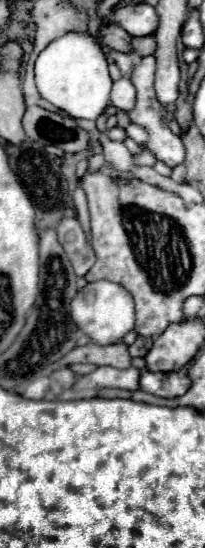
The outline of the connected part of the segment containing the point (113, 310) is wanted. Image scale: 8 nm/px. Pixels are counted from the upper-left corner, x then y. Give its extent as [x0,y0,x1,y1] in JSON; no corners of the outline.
[70,281,136,345]

